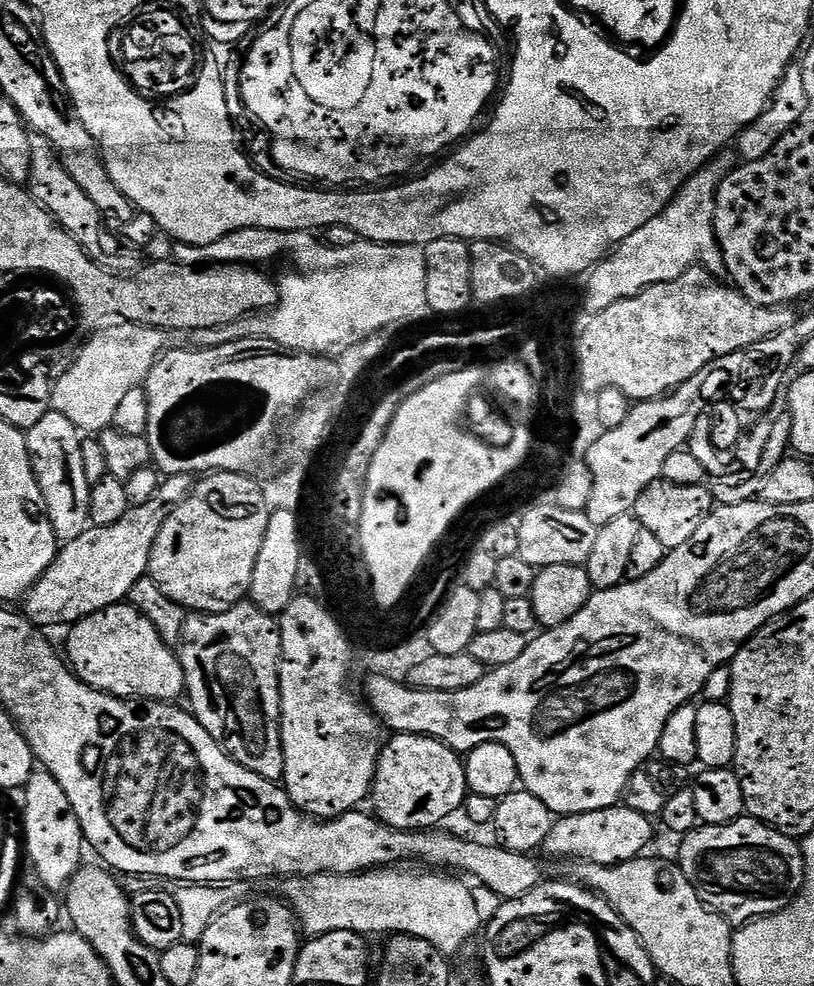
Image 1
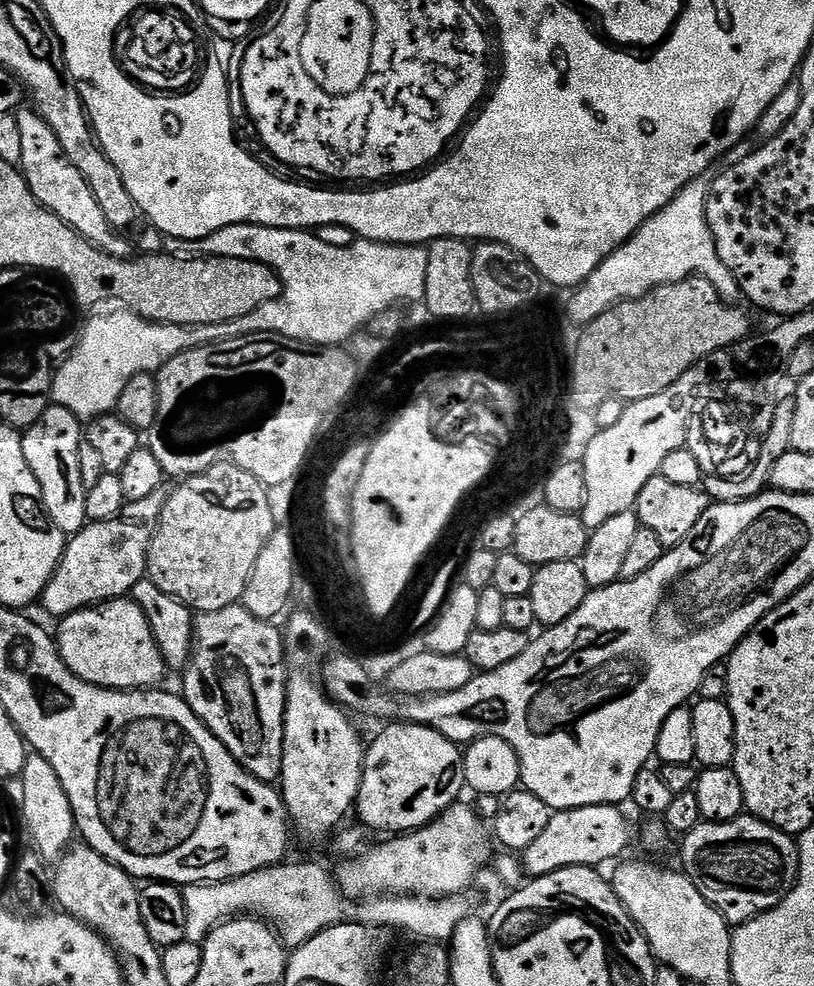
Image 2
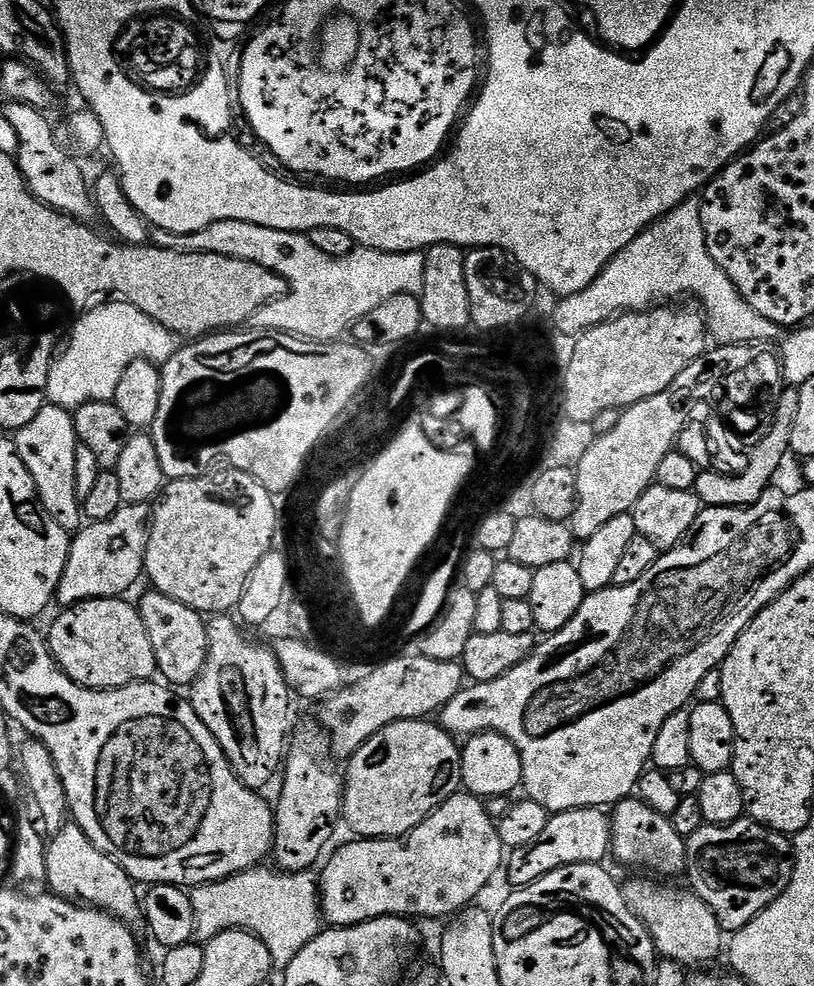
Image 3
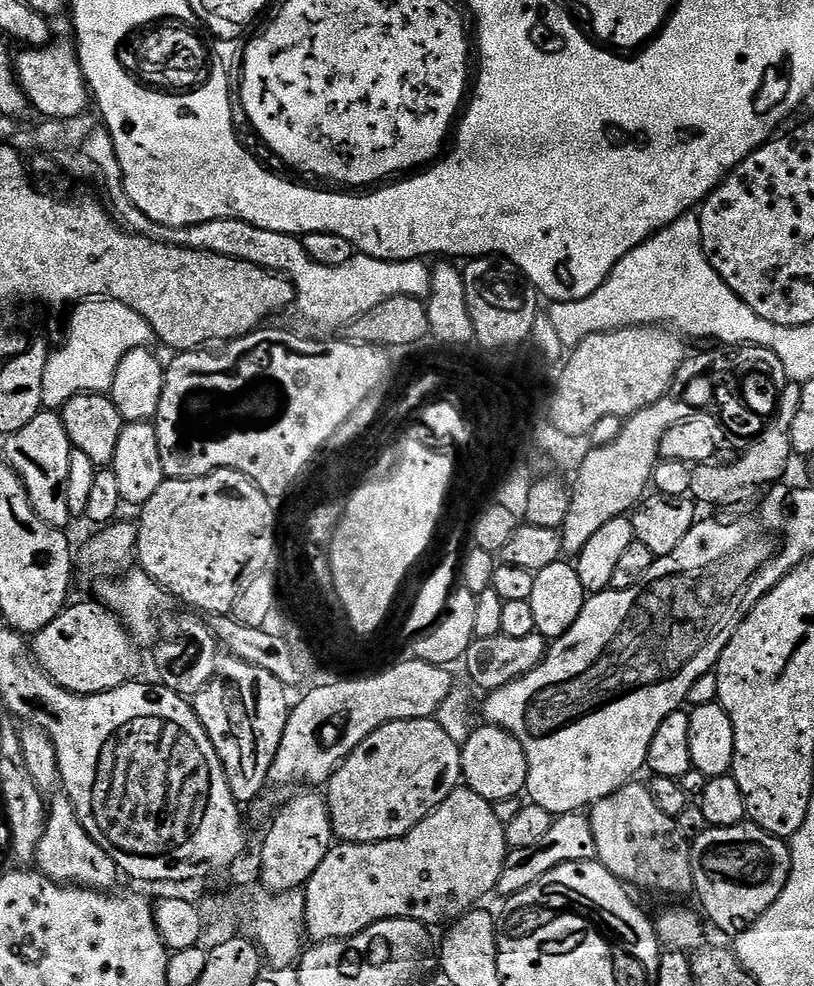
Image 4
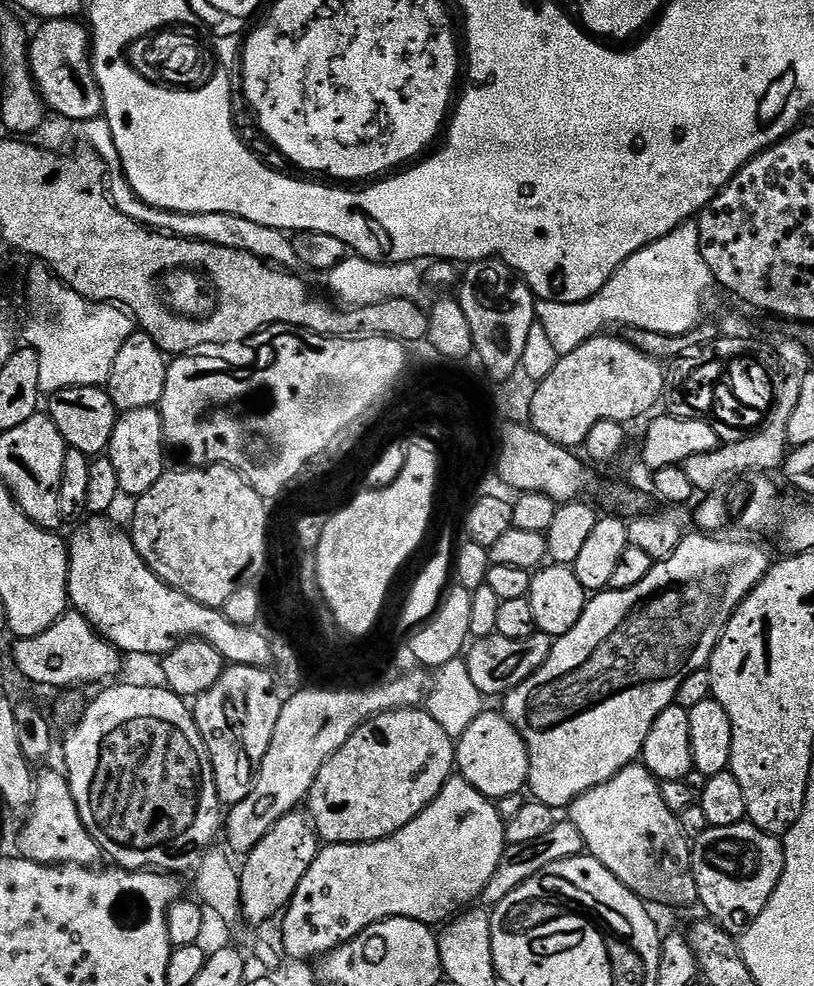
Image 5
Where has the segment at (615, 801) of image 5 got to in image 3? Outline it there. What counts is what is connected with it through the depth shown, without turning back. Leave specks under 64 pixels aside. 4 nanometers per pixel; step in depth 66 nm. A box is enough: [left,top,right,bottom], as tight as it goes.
[611,798,688,878]

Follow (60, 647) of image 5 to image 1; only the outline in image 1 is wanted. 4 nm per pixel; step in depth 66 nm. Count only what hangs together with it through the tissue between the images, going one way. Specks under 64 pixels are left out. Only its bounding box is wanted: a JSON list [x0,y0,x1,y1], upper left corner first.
[66,602,185,702]

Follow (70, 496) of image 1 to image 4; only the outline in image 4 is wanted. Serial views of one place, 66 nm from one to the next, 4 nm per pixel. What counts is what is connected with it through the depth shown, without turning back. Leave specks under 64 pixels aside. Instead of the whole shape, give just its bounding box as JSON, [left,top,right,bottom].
[3,410,74,529]

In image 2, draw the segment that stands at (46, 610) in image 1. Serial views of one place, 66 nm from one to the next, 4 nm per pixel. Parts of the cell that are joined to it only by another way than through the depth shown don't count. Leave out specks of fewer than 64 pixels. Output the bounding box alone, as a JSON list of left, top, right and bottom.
[42,487,168,618]

